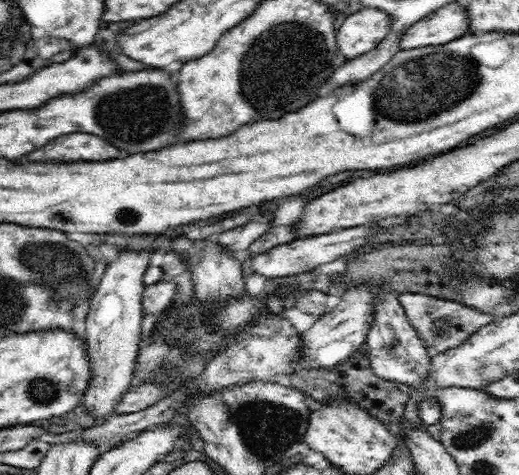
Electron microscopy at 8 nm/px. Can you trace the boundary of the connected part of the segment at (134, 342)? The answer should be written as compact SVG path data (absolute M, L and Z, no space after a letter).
M121 251L117 261L109 262L101 283L93 297L93 307L87 315L87 345L93 367L93 379L85 391L86 412L93 417L107 419L114 415L115 405L127 387L135 371L135 357L141 343L141 293L143 275L149 267L151 251Z

